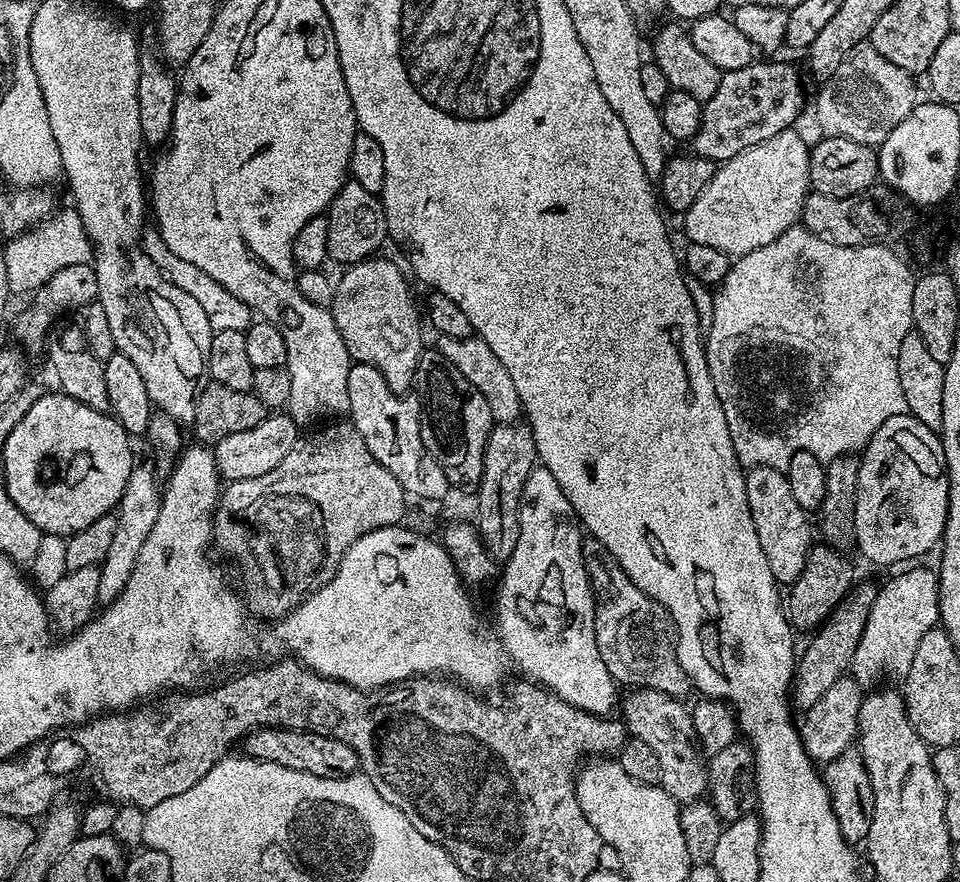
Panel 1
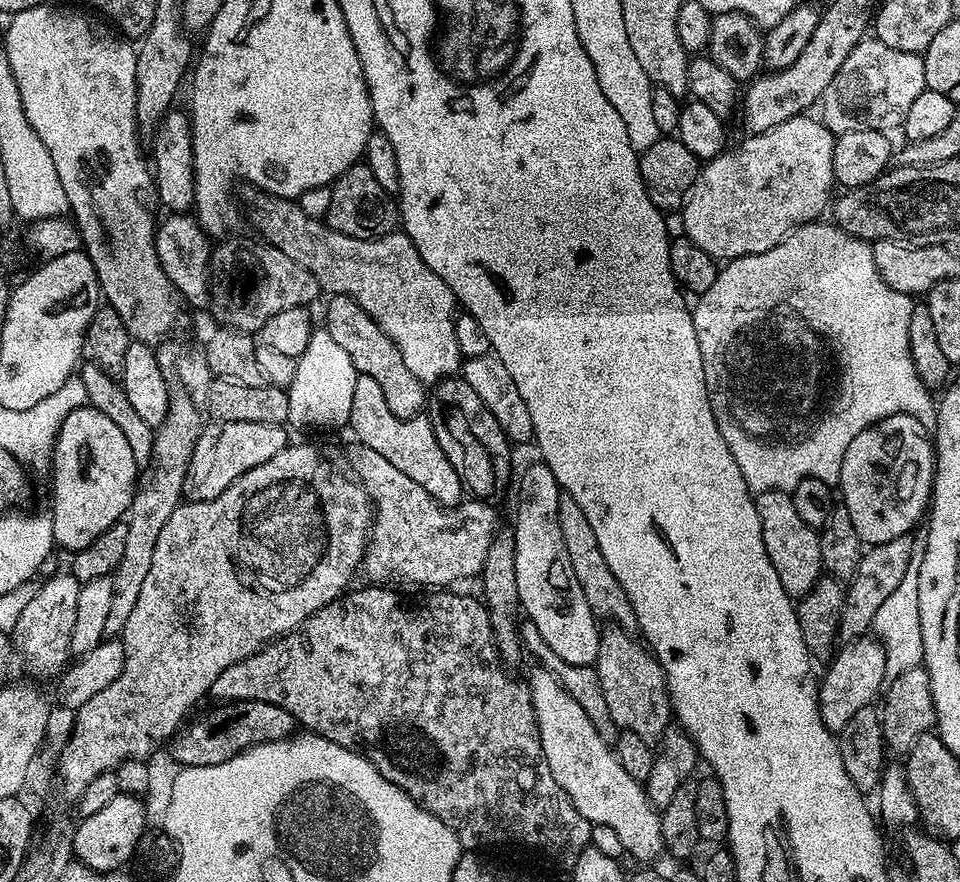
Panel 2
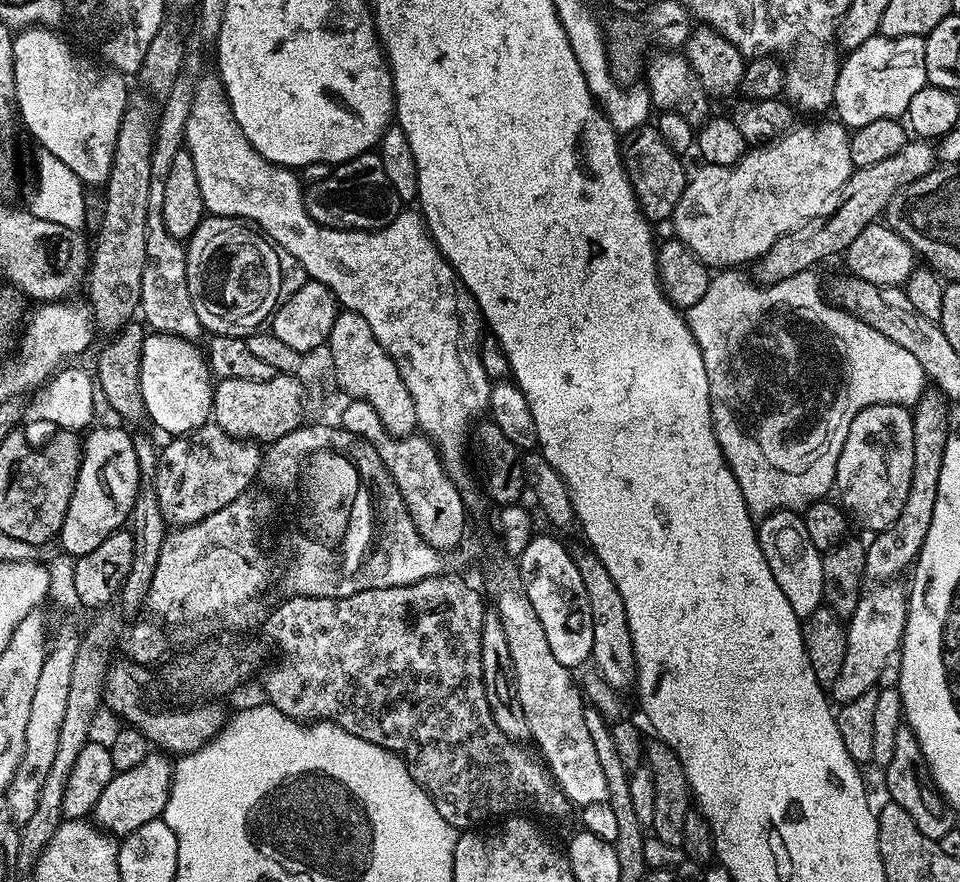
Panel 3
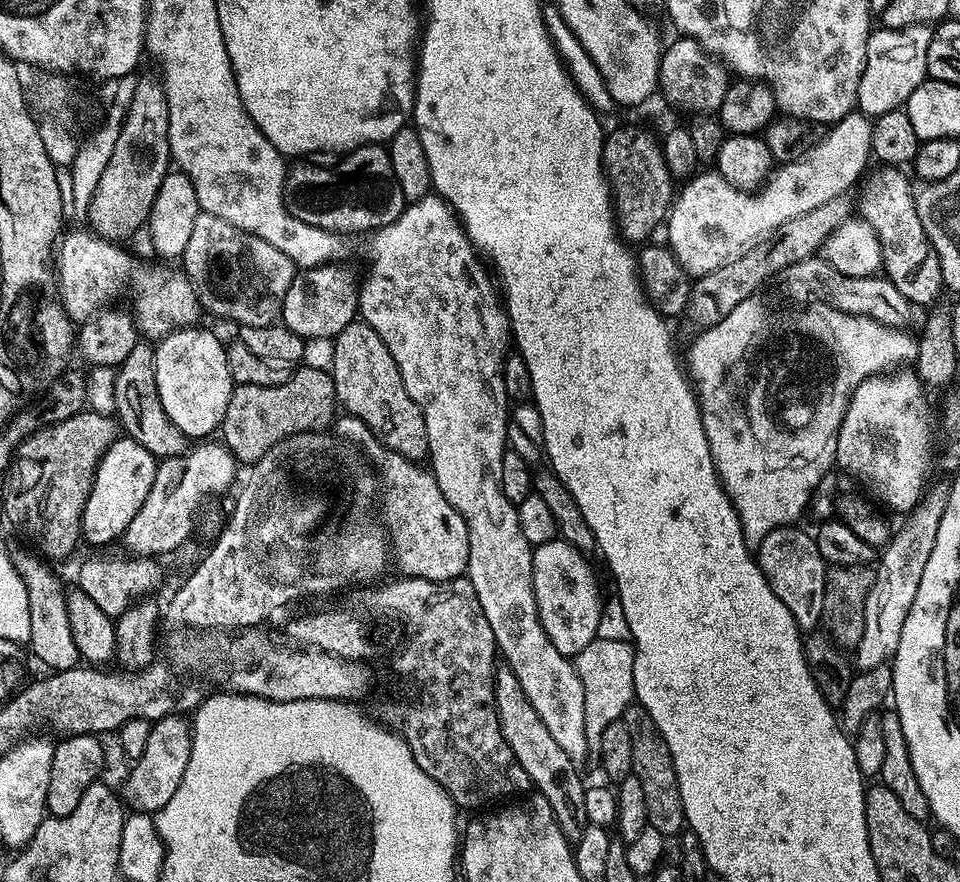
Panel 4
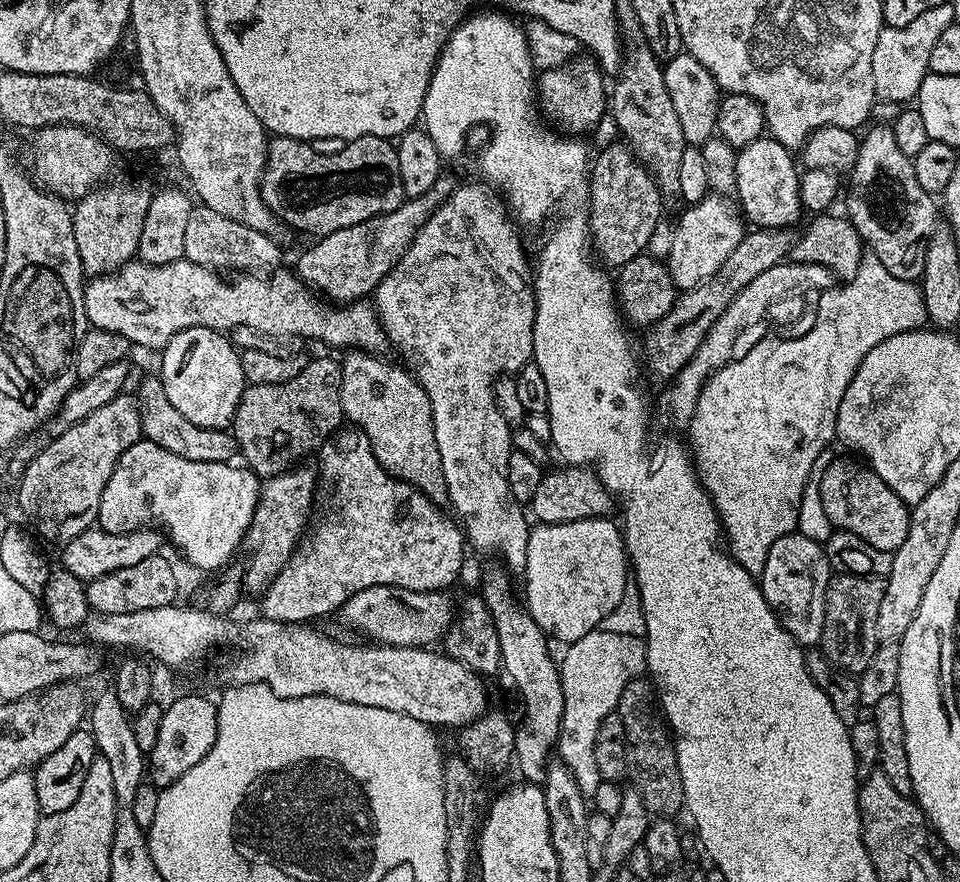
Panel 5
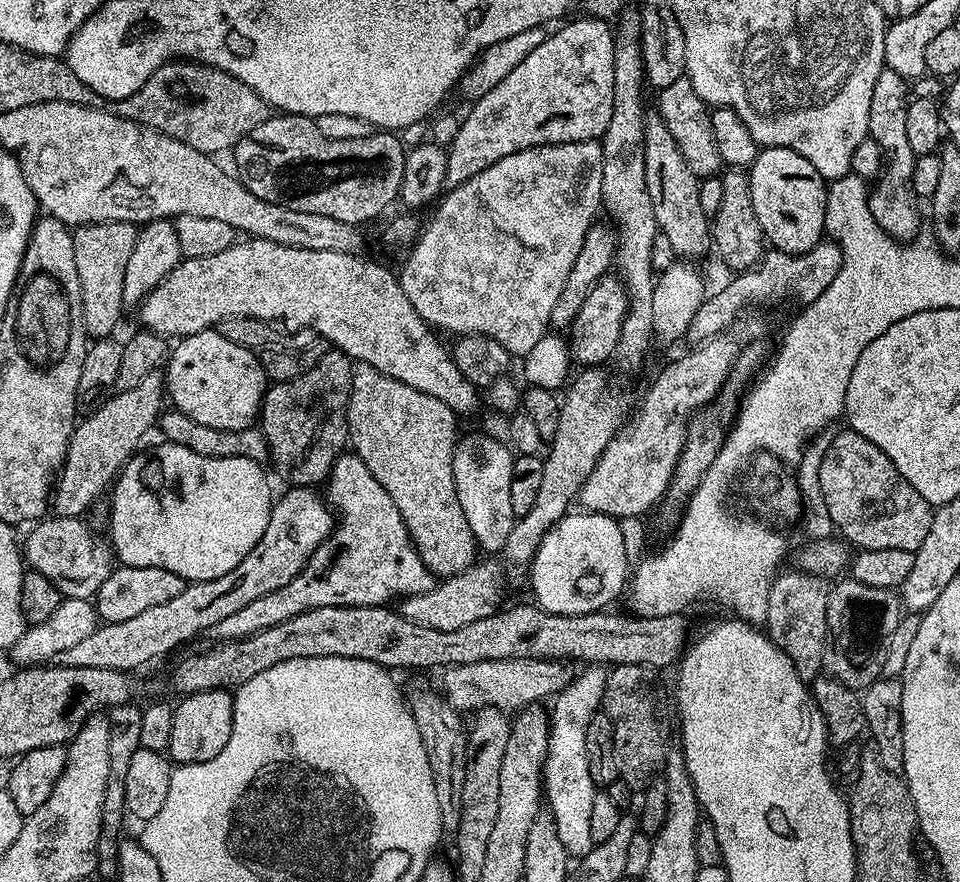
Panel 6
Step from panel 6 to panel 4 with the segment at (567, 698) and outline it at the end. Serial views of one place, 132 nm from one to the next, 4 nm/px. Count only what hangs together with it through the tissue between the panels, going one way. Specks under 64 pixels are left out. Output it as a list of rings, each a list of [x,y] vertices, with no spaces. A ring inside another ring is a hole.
[[[595,639],[574,657],[576,673],[584,691],[584,721],[589,745],[599,745],[602,730],[610,722],[621,719],[624,712],[636,700],[634,690],[635,647],[629,641],[602,641]]]

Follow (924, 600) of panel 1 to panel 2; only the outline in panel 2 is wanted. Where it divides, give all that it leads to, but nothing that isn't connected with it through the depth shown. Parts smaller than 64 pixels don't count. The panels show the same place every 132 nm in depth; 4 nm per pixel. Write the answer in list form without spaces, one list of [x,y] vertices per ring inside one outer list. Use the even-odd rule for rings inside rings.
[[[915,537],[912,542],[910,564],[906,568],[905,577],[901,585],[897,587],[882,602],[881,609],[875,615],[873,631],[884,647],[886,654],[886,676],[887,681],[893,680],[906,670],[919,667],[923,661],[924,647],[922,646],[921,618],[918,609],[918,576],[921,573],[922,560],[925,558],[926,538]]]

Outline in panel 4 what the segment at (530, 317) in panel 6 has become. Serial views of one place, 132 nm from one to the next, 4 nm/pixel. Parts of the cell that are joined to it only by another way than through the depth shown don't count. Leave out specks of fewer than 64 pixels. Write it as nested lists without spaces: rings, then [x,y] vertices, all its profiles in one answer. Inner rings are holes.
[[[435,194],[411,201],[399,218],[384,228],[375,229],[370,239],[368,273],[358,284],[359,319],[386,342],[386,350],[390,350],[402,374],[406,394],[410,394],[422,410],[428,439],[427,459],[432,460],[430,470],[442,494],[446,494],[446,502],[450,502],[466,522],[470,542],[466,578],[474,586],[478,602],[482,602],[482,614],[486,614],[486,622],[490,622],[490,630],[494,630],[503,663],[508,664],[518,682],[522,682],[530,706],[538,710],[538,718],[546,722],[546,730],[550,730],[554,742],[566,750],[571,760],[583,761],[590,745],[584,721],[582,682],[575,663],[550,642],[542,626],[532,581],[534,545],[526,542],[526,534],[522,534],[517,505],[512,504],[502,490],[502,458],[508,442],[510,408],[504,405],[506,393],[500,370],[510,348],[510,329],[493,277],[480,269],[481,257],[468,241],[455,212]]]

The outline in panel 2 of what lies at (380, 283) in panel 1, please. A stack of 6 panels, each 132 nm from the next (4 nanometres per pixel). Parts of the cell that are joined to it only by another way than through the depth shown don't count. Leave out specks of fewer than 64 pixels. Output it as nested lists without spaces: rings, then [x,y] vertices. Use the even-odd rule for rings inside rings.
[[[332,296],[329,301],[328,309],[324,312],[323,327],[330,338],[334,338],[334,342],[338,342],[346,354],[350,354],[350,362],[354,362],[357,373],[378,382],[382,395],[386,398],[386,406],[398,418],[409,420],[421,415],[426,404],[425,385],[414,378],[414,374],[410,374],[406,362],[402,362],[402,354],[396,343],[380,329],[374,318],[370,318],[370,314],[366,314],[366,310],[362,310],[362,306],[358,306],[358,302],[348,296]]]

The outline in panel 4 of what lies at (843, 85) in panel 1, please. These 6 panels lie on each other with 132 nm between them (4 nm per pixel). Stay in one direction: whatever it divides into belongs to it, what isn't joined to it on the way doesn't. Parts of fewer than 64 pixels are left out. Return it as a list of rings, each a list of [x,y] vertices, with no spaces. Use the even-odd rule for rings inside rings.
[[[926,24],[906,26],[905,28],[886,28],[883,26],[869,31],[866,46],[866,62],[862,78],[858,82],[856,108],[863,115],[875,118],[895,108],[904,108],[910,94],[928,76],[926,50],[930,50],[933,29]]]

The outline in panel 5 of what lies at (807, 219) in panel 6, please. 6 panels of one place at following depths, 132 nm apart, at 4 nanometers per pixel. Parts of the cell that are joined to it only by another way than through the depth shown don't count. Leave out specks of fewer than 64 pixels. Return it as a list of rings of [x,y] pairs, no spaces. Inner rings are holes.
[[[765,134],[760,139],[750,142],[750,146],[739,149],[736,157],[738,166],[734,196],[743,215],[749,221],[752,219],[756,228],[792,228],[800,212],[802,213],[801,173],[796,172],[798,164],[793,153],[777,140],[773,140],[771,135]]]

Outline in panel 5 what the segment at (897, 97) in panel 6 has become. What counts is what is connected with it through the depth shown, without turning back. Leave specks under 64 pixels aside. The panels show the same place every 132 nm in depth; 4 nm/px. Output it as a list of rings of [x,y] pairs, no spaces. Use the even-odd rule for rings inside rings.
[[[887,123],[876,124],[868,133],[863,133],[858,150],[858,158],[854,162],[850,173],[852,185],[848,188],[848,209],[846,215],[851,220],[854,230],[864,240],[867,251],[894,274],[894,278],[919,281],[924,274],[926,266],[926,250],[932,237],[932,231],[938,227],[937,201],[922,186],[918,186],[918,177],[914,175],[912,157],[902,154],[898,142],[894,139],[894,130]],[[881,180],[888,188],[875,188],[875,184]]]

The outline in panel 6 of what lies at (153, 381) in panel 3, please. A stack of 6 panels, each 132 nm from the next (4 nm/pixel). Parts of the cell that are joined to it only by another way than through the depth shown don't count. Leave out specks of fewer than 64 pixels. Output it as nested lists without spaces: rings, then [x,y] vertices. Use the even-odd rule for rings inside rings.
[[[219,330],[185,336],[177,344],[180,345],[173,352],[171,349],[166,360],[166,392],[171,403],[173,400],[176,403],[173,405],[194,422],[202,422],[202,426],[214,426],[214,430],[242,430],[253,427],[260,415],[260,403],[264,400],[266,391],[266,377],[259,355],[251,348],[238,346],[238,342],[230,342],[230,338],[222,338]]]

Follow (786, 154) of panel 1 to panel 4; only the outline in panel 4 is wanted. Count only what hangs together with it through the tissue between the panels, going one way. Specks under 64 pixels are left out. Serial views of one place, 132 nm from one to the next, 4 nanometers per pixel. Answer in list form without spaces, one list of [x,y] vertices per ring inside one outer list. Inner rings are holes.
[[[853,110],[825,132],[828,133],[813,148],[808,148],[805,152],[803,149],[799,158],[781,163],[755,190],[735,188],[730,182],[726,182],[726,178],[722,178],[719,172],[709,170],[693,175],[685,183],[689,184],[681,192],[679,189],[675,193],[666,221],[670,230],[670,242],[667,247],[671,248],[689,277],[699,278],[714,270],[722,270],[722,266],[727,266],[730,262],[738,262],[742,254],[750,254],[754,246],[769,240],[780,227],[790,222],[790,218],[798,218],[798,214],[806,214],[806,210],[814,210],[830,202],[830,198],[838,198],[849,191],[847,188],[863,174],[864,167],[872,156],[870,146],[872,120]]]

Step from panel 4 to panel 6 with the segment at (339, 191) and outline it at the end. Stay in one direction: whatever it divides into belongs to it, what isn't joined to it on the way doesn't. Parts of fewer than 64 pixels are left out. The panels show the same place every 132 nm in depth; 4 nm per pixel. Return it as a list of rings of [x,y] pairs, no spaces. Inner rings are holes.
[[[274,114],[262,126],[250,130],[248,136],[242,137],[235,146],[234,155],[236,155],[235,175],[258,198],[266,202],[274,202],[278,206],[286,206],[290,210],[298,210],[306,214],[326,214],[326,218],[334,218],[338,222],[346,222],[355,226],[363,226],[367,220],[372,220],[375,216],[380,216],[393,203],[397,203],[400,187],[402,186],[402,170],[404,169],[404,157],[406,155],[405,145],[400,145],[399,135],[393,134],[388,130],[372,130],[367,136],[362,138],[326,138],[322,130],[318,130],[315,119],[311,116],[290,116],[287,114]]]

